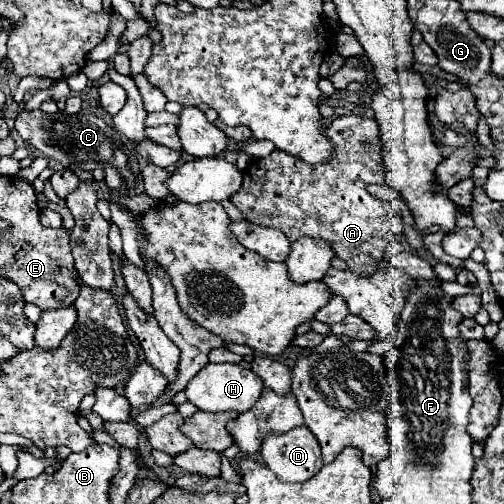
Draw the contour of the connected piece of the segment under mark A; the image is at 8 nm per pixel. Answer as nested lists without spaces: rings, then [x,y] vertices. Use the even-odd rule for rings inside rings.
[[[347,114],[347,116],[337,116],[327,126],[327,136],[331,144],[335,144],[335,152],[331,154],[331,160],[327,160],[327,164],[307,164],[295,156],[287,156],[287,152],[277,152],[277,150],[273,150],[265,158],[251,158],[247,168],[243,170],[243,186],[235,196],[231,196],[231,202],[243,212],[245,220],[257,226],[277,228],[291,242],[303,236],[323,238],[331,242],[335,254],[347,262],[351,272],[359,276],[371,276],[377,270],[379,262],[385,258],[385,248],[391,242],[403,238],[401,212],[393,204],[375,198],[367,192],[367,184],[371,182],[385,184],[385,176],[387,176],[383,168],[383,140],[379,140],[379,126],[375,124],[373,118]],[[363,138],[375,138],[375,144],[365,146]]]

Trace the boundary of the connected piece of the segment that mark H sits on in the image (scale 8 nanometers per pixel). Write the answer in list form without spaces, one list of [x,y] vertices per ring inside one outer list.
[[[207,364],[199,370],[195,378],[189,380],[185,394],[191,404],[205,412],[247,412],[261,396],[263,382],[251,370],[245,370],[239,364]]]

